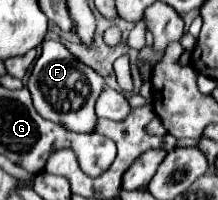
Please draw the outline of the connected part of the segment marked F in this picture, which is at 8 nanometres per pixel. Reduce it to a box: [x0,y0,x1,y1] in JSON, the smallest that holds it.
[28,41,104,133]

